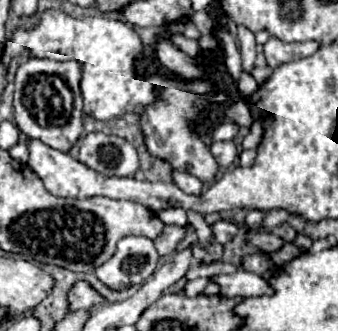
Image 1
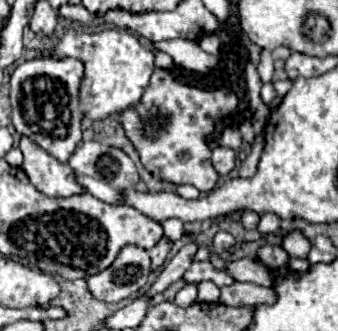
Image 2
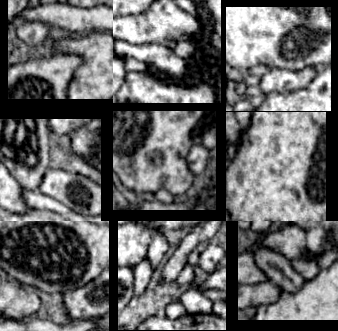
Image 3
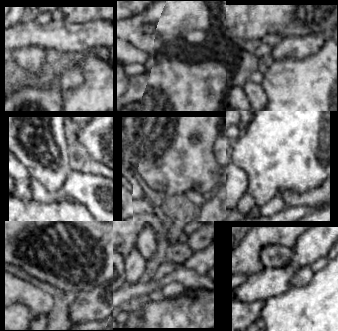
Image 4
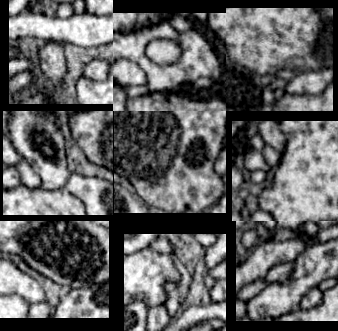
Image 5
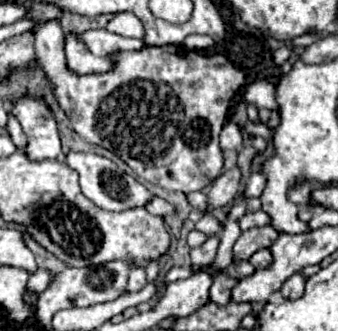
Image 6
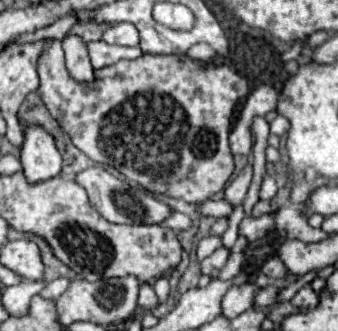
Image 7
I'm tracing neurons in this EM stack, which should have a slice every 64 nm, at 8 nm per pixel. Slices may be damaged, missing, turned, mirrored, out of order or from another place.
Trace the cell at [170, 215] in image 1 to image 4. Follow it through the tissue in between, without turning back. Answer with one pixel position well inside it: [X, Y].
[146, 242]

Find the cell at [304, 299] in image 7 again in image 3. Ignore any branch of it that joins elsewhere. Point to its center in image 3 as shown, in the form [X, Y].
[278, 269]

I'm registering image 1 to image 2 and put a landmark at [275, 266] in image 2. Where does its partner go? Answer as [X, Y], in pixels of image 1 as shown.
[279, 257]

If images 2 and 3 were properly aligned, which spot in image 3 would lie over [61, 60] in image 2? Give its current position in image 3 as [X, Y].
[49, 62]

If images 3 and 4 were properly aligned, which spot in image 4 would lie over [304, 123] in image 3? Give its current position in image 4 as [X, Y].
[318, 98]

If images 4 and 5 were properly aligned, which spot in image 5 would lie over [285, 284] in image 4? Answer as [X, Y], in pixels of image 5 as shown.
[290, 302]

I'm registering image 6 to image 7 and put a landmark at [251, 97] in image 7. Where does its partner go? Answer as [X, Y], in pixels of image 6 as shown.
[247, 90]

